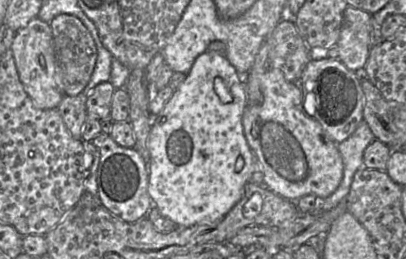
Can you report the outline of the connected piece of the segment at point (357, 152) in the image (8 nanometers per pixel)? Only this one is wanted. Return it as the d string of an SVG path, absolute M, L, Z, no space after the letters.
M363 120L356 131L345 141L338 144L339 152L342 156L343 164L344 164L344 173L342 181L337 188L337 190L328 198L319 199L319 209L314 212L306 212L306 213L318 213L330 210L341 202L345 202L348 194L350 192L350 188L354 179L356 172L361 169L364 165L364 152L366 148L375 140L375 136L372 133L369 125Z

